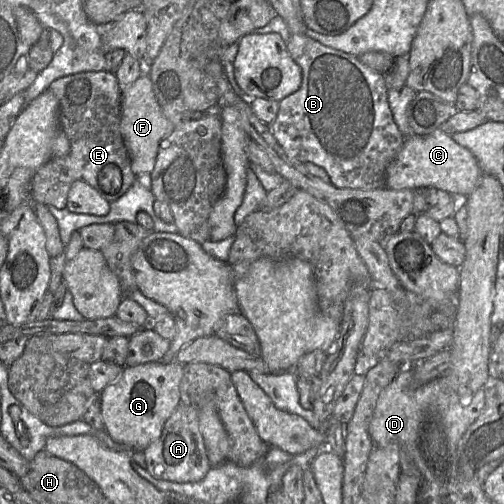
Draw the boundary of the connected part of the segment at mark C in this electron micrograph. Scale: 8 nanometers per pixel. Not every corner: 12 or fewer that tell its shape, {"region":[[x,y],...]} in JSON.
{"region":[[440,128],[406,137],[385,171],[393,190],[465,198],[483,171]]}

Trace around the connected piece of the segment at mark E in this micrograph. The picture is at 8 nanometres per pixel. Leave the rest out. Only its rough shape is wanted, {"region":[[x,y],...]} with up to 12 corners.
{"region":[[115,73],[54,81],[70,151],[32,177],[33,203],[66,208],[73,182],[108,202],[137,176]]}

